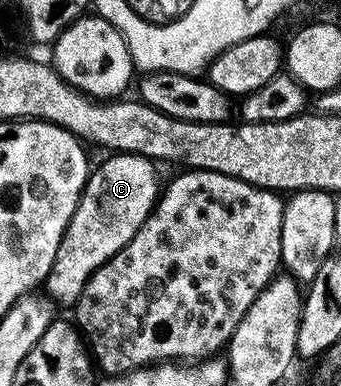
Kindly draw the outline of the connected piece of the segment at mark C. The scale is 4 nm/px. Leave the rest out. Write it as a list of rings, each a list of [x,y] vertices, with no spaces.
[[[118,153],[110,158],[110,161],[103,162],[98,169],[96,166],[90,172],[89,182],[83,191],[79,207],[75,211],[75,219],[71,219],[71,223],[67,227],[67,235],[63,235],[59,255],[55,255],[55,267],[47,282],[47,293],[58,306],[76,306],[89,280],[107,262],[115,259],[115,255],[119,255],[119,251],[123,251],[123,247],[127,247],[127,243],[131,243],[131,239],[135,239],[135,235],[139,235],[139,231],[152,217],[153,210],[157,208],[159,200],[158,166],[148,157],[137,157],[133,153]]]

